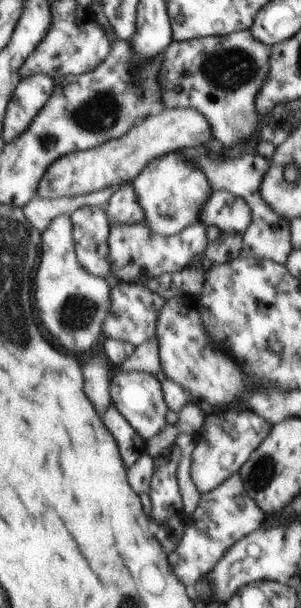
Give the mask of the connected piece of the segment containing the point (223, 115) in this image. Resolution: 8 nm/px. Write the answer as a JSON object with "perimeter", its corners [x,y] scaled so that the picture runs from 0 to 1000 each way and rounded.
{"perimeter":[[[827,48],[744,59],[694,59],[678,64],[575,67],[528,102],[528,138],[538,148],[542,176],[568,179],[658,179],[694,199],[701,224],[731,238],[767,242],[834,229],[860,199],[850,155],[894,115],[894,77],[857,67]]]}

